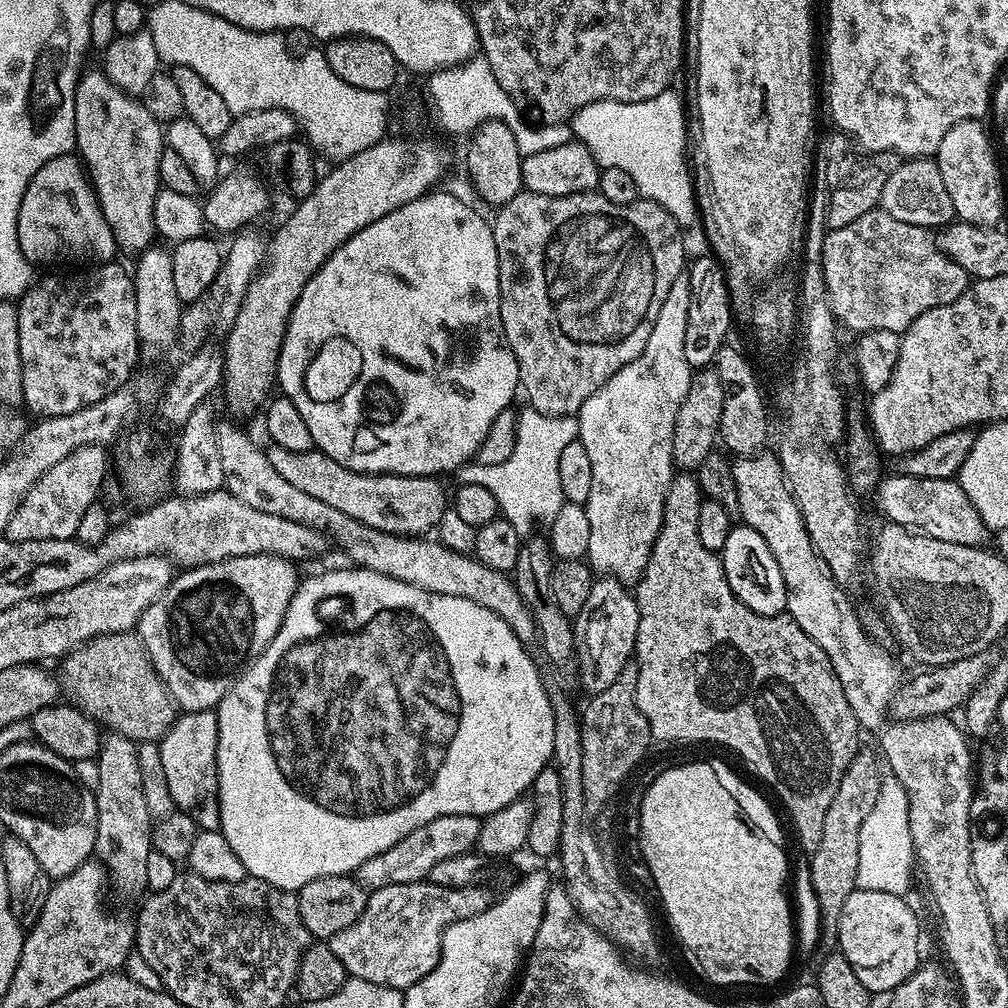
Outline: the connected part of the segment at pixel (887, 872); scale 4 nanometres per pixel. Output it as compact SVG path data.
M888 774L881 779L878 802L874 802L874 810L870 810L870 815L862 822L862 834L858 834L856 886L907 897L912 876L914 880L914 853L908 821L908 795L902 782Z

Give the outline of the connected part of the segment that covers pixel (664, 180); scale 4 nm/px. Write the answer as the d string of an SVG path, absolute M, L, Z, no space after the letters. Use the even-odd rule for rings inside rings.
M669 90L642 102L599 100L572 115L572 135L594 154L601 168L618 166L634 177L641 197L658 202L681 226L696 224L694 176L688 173L684 143L690 140L681 93Z

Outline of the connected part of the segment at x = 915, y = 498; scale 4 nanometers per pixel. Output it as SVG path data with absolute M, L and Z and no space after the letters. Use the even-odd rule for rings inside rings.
M889 474L876 485L874 499L881 514L885 516L885 521L918 532L922 536L938 538L938 542L954 542L979 548L985 543L987 536L989 539L990 530L955 479L910 478Z

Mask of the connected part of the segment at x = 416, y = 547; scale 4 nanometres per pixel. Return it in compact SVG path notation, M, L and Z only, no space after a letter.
M220 422L216 425L216 433L218 454L222 454L224 488L234 494L234 498L242 498L246 506L254 506L254 510L263 510L266 514L278 514L278 518L302 522L304 526L323 532L335 547L350 554L353 565L434 594L470 598L470 602L478 602L478 606L486 606L486 610L498 614L498 618L502 618L502 622L514 630L514 634L525 646L536 640L536 623L532 611L516 589L511 575L490 570L490 566L482 566L475 555L458 554L442 546L435 538L394 536L390 532L374 530L350 518L350 514L342 514L342 510L334 510L334 506L286 482L286 478L282 478L282 474L270 466L267 451L255 445L241 425Z

